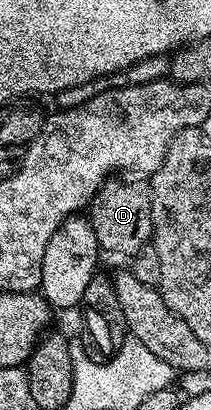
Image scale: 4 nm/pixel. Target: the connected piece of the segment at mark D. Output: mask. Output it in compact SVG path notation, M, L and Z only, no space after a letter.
M110 178L101 185L87 208L87 219L95 230L98 249L132 258L150 243L153 235L151 198L148 187L132 184L129 178Z

